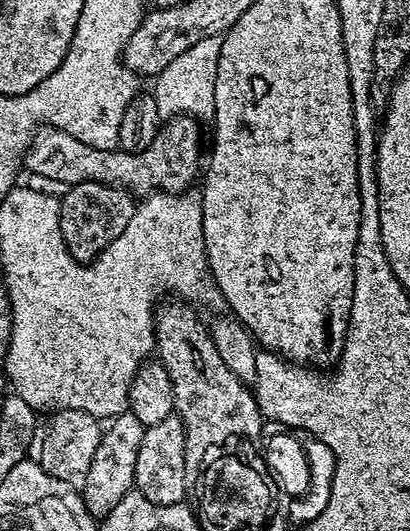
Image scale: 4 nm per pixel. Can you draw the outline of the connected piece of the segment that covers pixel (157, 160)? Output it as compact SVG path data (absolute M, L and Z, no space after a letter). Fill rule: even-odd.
M170 117L148 148L137 154L128 154L120 148L100 150L91 144L83 144L83 140L65 130L44 125L33 135L23 166L26 171L29 169L49 182L62 182L65 188L84 182L102 182L108 186L120 186L134 196L148 196L154 192L183 194L196 178L198 181L203 170L201 126L202 123L196 118Z

